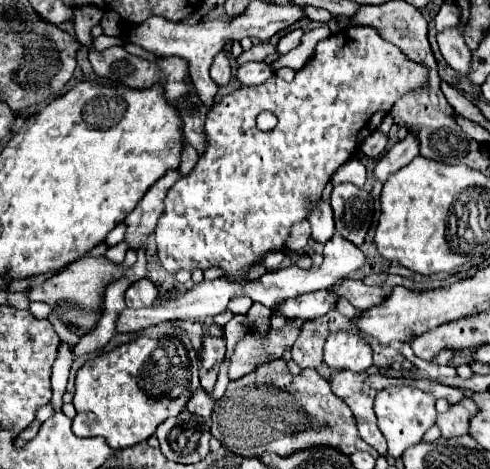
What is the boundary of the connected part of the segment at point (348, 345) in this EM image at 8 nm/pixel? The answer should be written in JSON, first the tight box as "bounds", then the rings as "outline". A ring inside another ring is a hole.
{"bounds":[324,331,372,371],"outline":[[[338,331],[326,339],[324,361],[332,369],[366,371],[372,365],[372,347],[362,333]]]}

